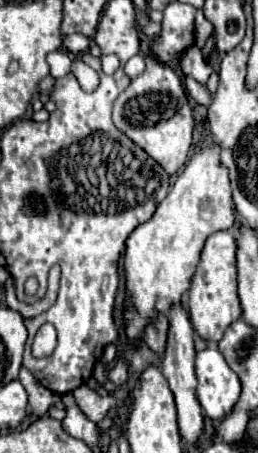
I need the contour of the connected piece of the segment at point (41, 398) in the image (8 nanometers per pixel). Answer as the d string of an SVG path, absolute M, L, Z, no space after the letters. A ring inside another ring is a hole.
M24 367L20 369L20 377L18 379L20 379L20 383L24 385L24 389L28 393L28 405L30 405L32 415L42 417L54 405L54 393L50 389L46 389L44 385L40 385L36 381L36 377Z

